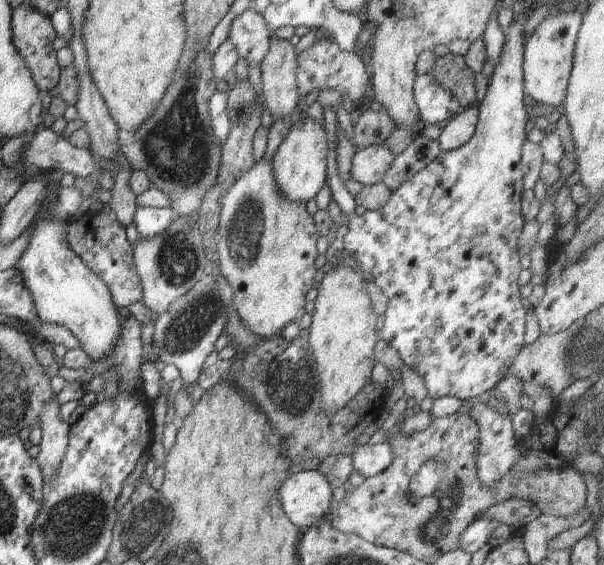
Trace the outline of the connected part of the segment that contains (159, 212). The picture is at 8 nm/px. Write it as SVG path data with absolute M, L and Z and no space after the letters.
M138 206L135 209L134 219L139 236L151 238L161 234L176 216L173 209L169 207L157 208Z

